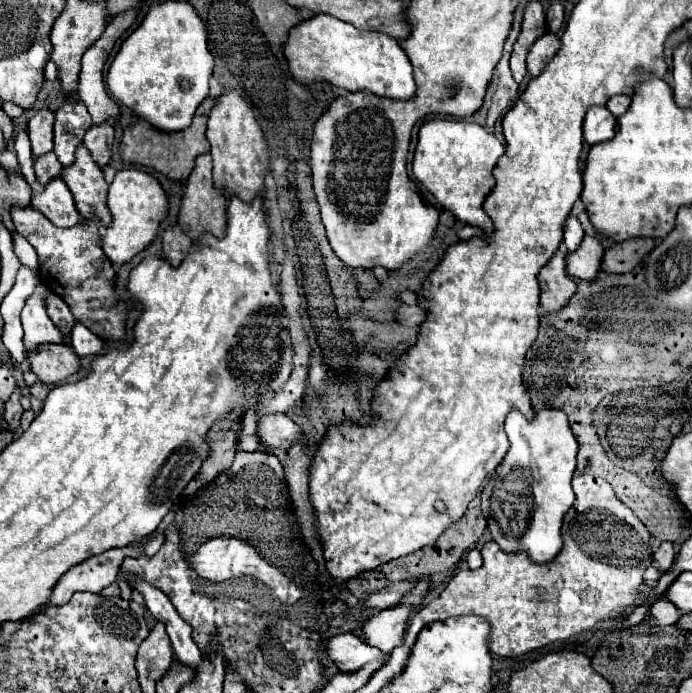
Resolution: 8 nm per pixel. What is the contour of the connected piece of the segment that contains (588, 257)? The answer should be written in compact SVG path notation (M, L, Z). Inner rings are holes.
M586 235L584 241L582 241L582 245L580 245L580 249L576 253L570 253L566 257L566 271L572 277L592 281L602 271L600 269L602 257L604 257L602 243L598 239L592 239L592 237Z

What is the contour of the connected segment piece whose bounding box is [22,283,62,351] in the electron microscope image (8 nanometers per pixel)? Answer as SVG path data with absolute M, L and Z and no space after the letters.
M36 285L34 293L28 297L22 309L22 327L24 327L24 343L28 351L34 351L40 343L58 343L62 341L60 331L50 323L46 313L46 287Z

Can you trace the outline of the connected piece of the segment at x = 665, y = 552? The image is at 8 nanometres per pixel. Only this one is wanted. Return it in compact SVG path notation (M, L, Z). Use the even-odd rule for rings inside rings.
M664 543L658 547L658 551L654 553L654 561L656 561L656 567L666 571L672 567L672 561L674 561L674 549L672 549L672 543Z

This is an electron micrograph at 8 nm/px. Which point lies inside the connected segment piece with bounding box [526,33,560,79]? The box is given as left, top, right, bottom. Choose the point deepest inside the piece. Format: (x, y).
(543, 48)

